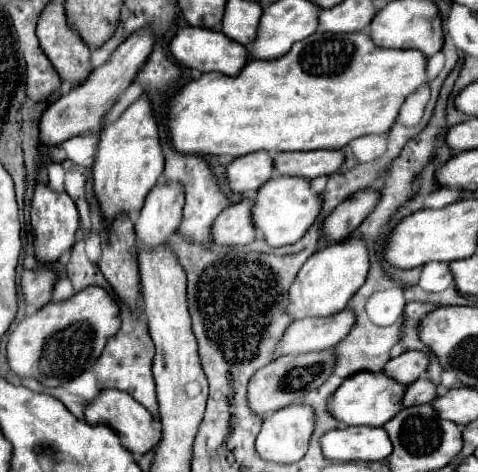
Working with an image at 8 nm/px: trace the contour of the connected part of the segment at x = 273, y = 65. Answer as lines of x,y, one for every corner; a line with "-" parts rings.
314,32
292,46
288,54
276,60
248,60
238,76
216,72
202,74
198,80
182,86
168,104
168,128
172,146
182,154
244,156
266,150
340,150
358,136
384,134
394,124
406,96
428,82
426,56
418,50
386,50
374,46
366,32
326,34

